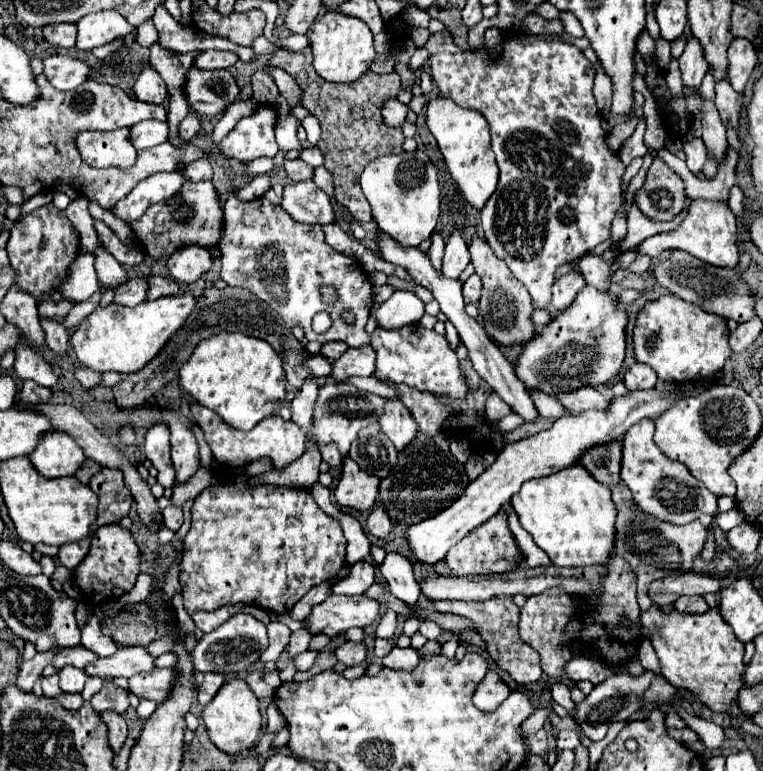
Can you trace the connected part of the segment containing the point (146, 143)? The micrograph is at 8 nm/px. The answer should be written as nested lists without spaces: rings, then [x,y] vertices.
[[[145,120],[131,128],[131,140],[137,150],[145,150],[169,140],[169,124],[161,120]]]

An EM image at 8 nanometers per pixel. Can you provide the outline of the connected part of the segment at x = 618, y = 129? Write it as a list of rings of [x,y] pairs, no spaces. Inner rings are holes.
[[[632,117],[629,121],[625,123],[617,124],[607,138],[607,144],[613,152],[618,152],[622,143],[629,138],[635,130],[640,117]]]

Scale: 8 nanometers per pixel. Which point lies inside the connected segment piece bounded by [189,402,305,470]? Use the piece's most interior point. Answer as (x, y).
(282, 441)

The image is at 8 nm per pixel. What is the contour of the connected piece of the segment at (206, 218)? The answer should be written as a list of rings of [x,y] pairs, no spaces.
[[[187,182],[181,190],[181,202],[183,204],[191,204],[193,212],[189,214],[189,222],[173,222],[173,210],[177,206],[167,206],[165,202],[153,204],[137,222],[131,224],[133,232],[137,234],[137,238],[143,244],[143,250],[151,256],[151,258],[165,258],[169,254],[173,254],[181,244],[185,242],[197,242],[199,246],[213,246],[219,242],[221,236],[221,228],[223,228],[223,212],[219,208],[219,198],[217,192],[213,188],[211,182]]]

